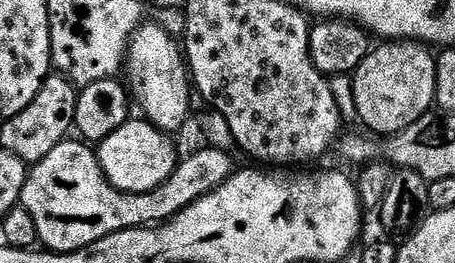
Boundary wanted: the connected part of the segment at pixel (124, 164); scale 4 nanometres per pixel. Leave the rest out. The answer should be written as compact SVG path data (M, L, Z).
M129 119L98 144L102 170L119 192L153 192L171 178L178 163L176 148L168 141L171 139L147 119L139 119Z

